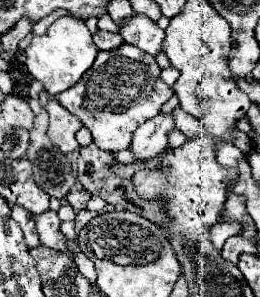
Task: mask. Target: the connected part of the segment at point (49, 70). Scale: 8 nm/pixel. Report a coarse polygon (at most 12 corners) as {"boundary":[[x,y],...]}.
{"boundary":[[58,18],[26,48],[26,68],[56,96],[94,64],[80,18]]}

